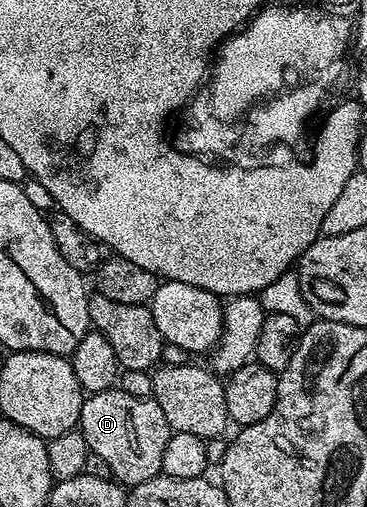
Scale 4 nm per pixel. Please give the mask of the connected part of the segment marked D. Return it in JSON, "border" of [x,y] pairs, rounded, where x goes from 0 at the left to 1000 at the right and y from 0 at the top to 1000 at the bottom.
{"border":[[[327,767],[259,771],[237,777],[223,789],[223,813],[213,824],[213,842],[229,870],[240,870],[245,893],[262,901],[283,901],[302,939],[335,963],[368,961],[441,935],[447,878],[458,878],[469,852],[436,799],[420,785],[360,783],[360,775],[338,775]]]}

